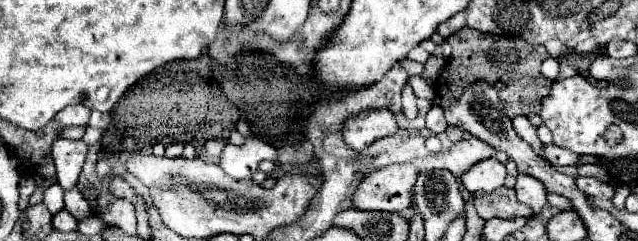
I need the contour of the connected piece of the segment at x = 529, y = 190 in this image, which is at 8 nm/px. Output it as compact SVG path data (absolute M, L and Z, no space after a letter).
M518 174L516 178L516 196L522 204L530 206L534 210L534 214L540 214L540 210L548 204L546 200L546 190L544 190L544 184L532 176L526 176L526 174Z

